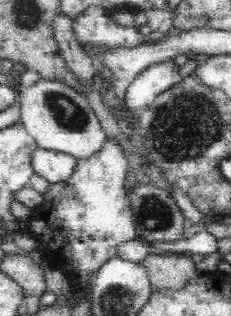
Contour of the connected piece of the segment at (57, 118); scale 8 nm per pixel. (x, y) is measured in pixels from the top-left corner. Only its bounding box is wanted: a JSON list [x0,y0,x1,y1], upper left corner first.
[17,79,109,162]

